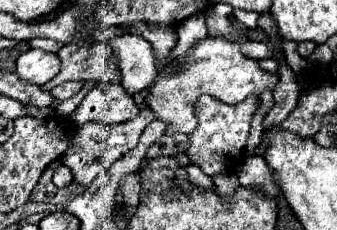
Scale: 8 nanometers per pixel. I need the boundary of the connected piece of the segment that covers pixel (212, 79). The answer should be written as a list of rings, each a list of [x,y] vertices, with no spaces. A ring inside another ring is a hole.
[[[202,39],[192,47],[192,53],[184,57],[178,69],[160,75],[146,97],[146,103],[154,109],[156,117],[168,123],[166,133],[192,133],[198,125],[194,105],[200,95],[210,95],[228,105],[242,103],[248,95],[260,95],[262,91],[274,91],[278,83],[276,73],[264,71],[256,59],[250,59],[242,53],[242,47],[228,39]]]

